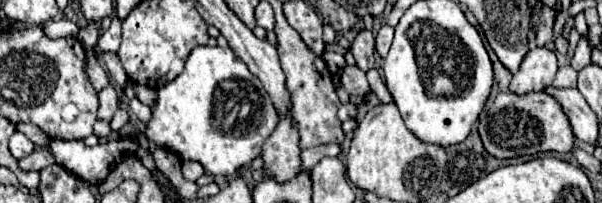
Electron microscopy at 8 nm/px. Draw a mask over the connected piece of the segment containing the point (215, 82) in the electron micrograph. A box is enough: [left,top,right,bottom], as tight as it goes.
[147,46,277,176]

